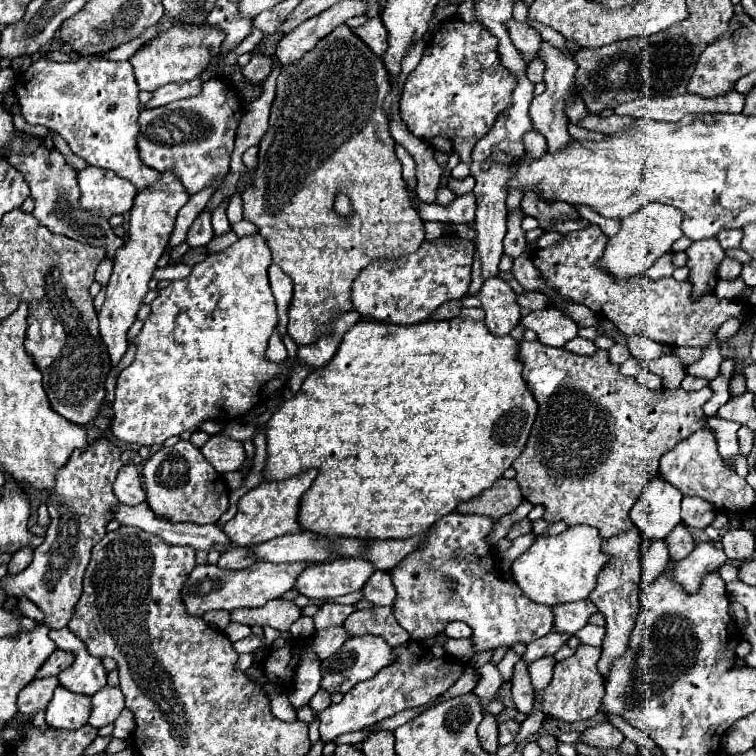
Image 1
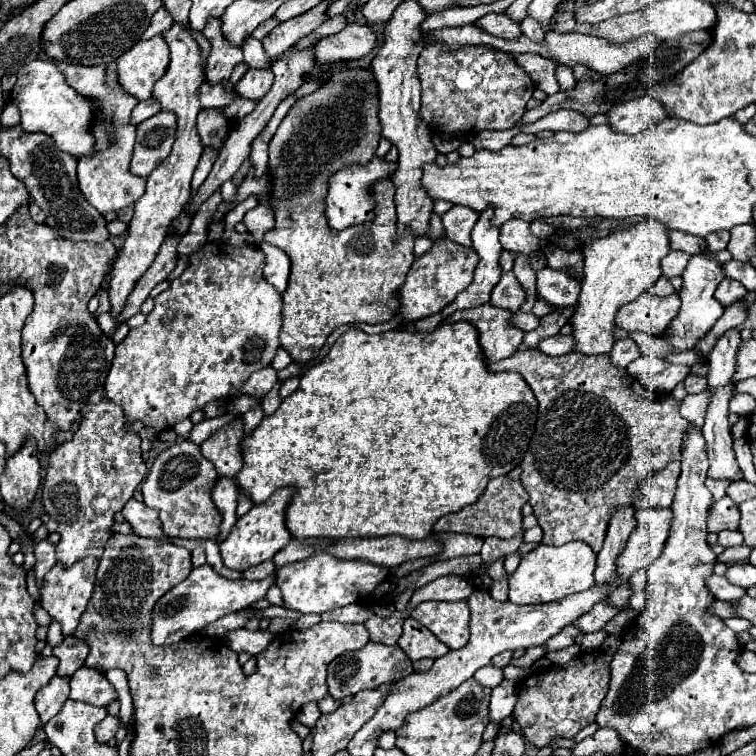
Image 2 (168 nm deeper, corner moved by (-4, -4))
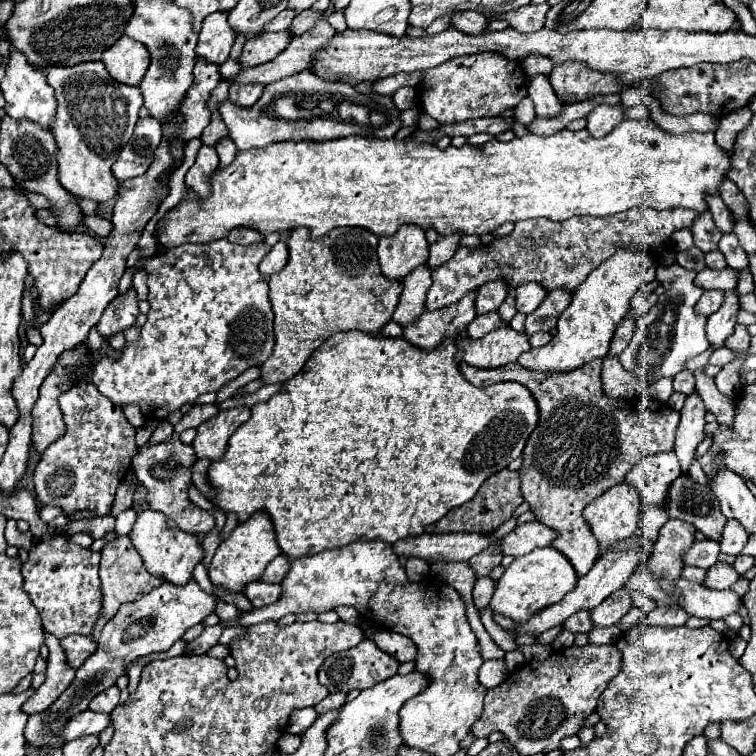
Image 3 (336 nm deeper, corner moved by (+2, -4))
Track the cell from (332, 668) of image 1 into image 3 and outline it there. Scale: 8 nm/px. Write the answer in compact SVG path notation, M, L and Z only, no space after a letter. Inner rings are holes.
M363 639L357 647L351 647L347 651L335 653L325 659L325 663L319 669L319 683L329 689L329 693L349 693L351 689L369 689L377 685L379 681L385 681L393 675L397 675L399 661L385 651L381 651L371 639Z

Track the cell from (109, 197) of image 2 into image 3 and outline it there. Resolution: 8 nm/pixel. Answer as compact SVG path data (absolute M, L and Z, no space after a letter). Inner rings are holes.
M101 61L81 63L75 67L49 67L47 81L55 89L59 107L53 127L59 147L59 181L79 199L105 203L121 191L121 183L113 177L111 167L123 149L123 141L133 135L137 111L143 105L139 87L109 81L109 73Z

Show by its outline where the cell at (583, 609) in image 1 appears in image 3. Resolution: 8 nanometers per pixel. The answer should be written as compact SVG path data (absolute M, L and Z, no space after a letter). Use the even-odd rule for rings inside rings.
M619 589L613 595L609 595L603 603L599 603L595 609L591 609L591 621L595 627L617 625L621 621L621 617L629 611L631 605L633 605L633 601L627 595L627 591Z

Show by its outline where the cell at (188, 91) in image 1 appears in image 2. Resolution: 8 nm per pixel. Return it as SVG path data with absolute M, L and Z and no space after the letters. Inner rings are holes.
M209 83L205 85L205 91L201 91L201 107L203 109L223 109L229 103L233 103L237 99L237 91L225 91L223 85L217 87L209 87Z

